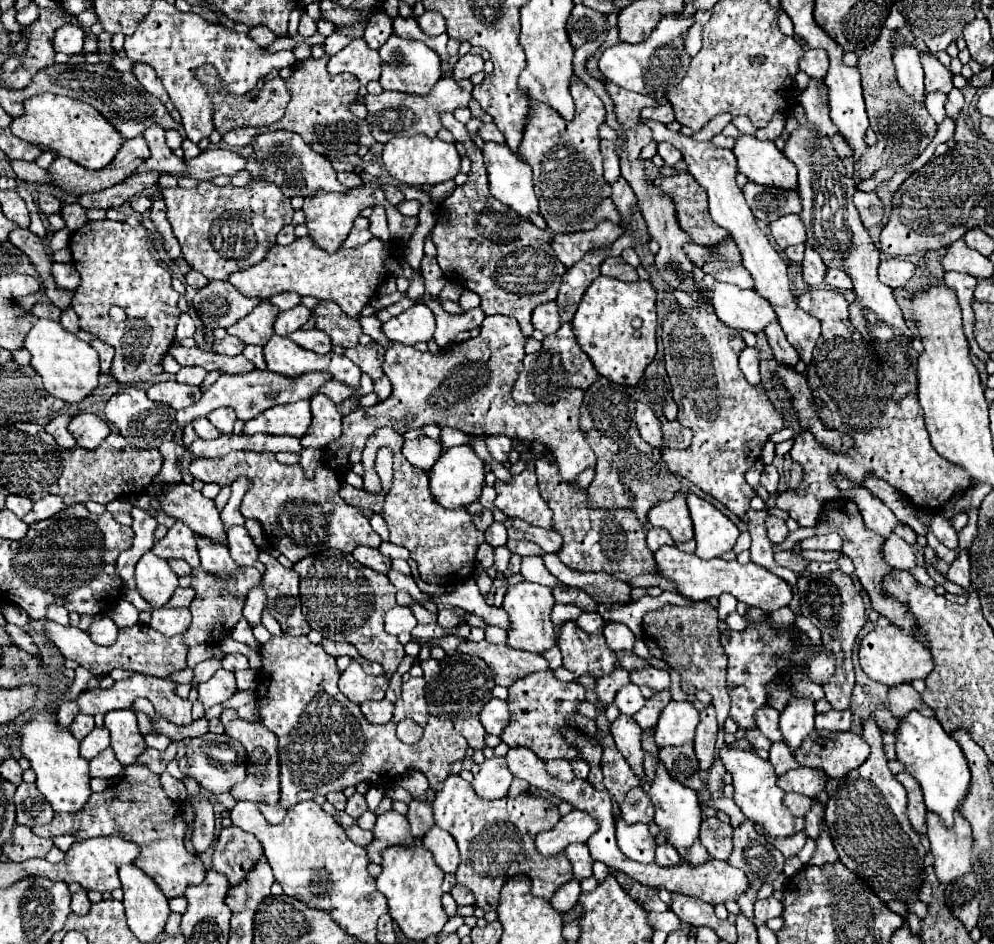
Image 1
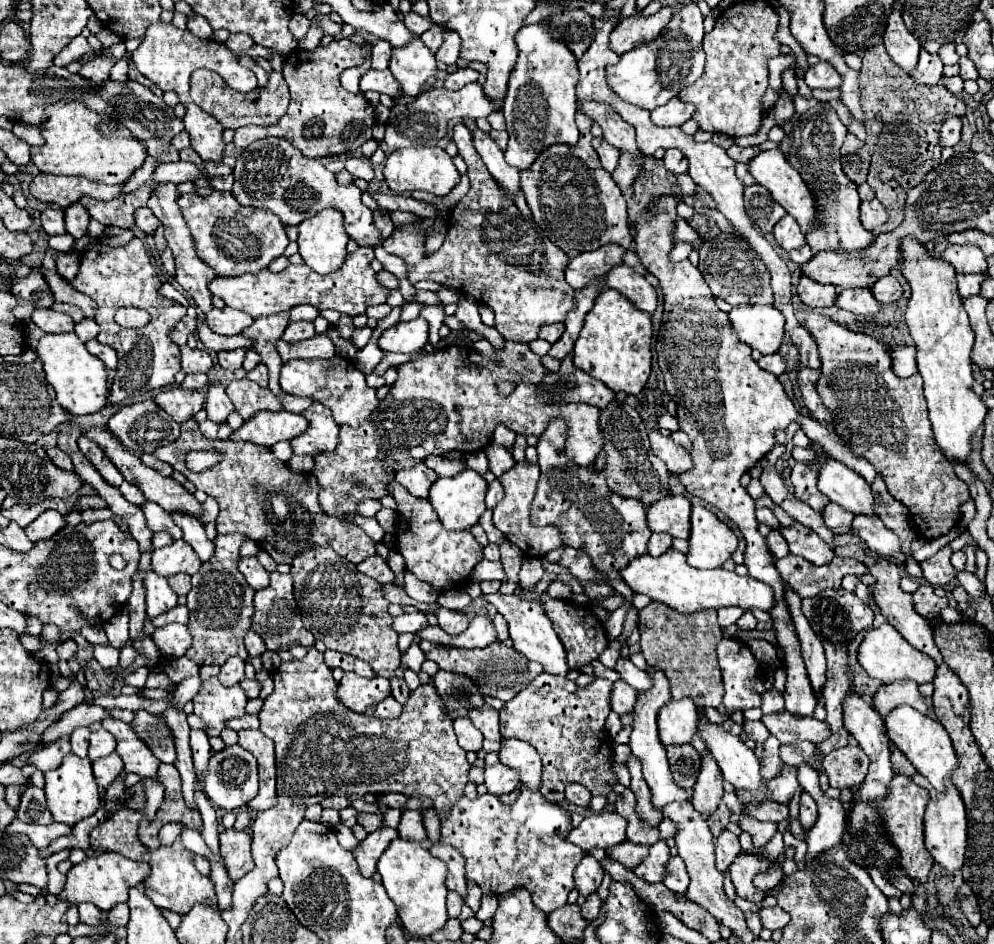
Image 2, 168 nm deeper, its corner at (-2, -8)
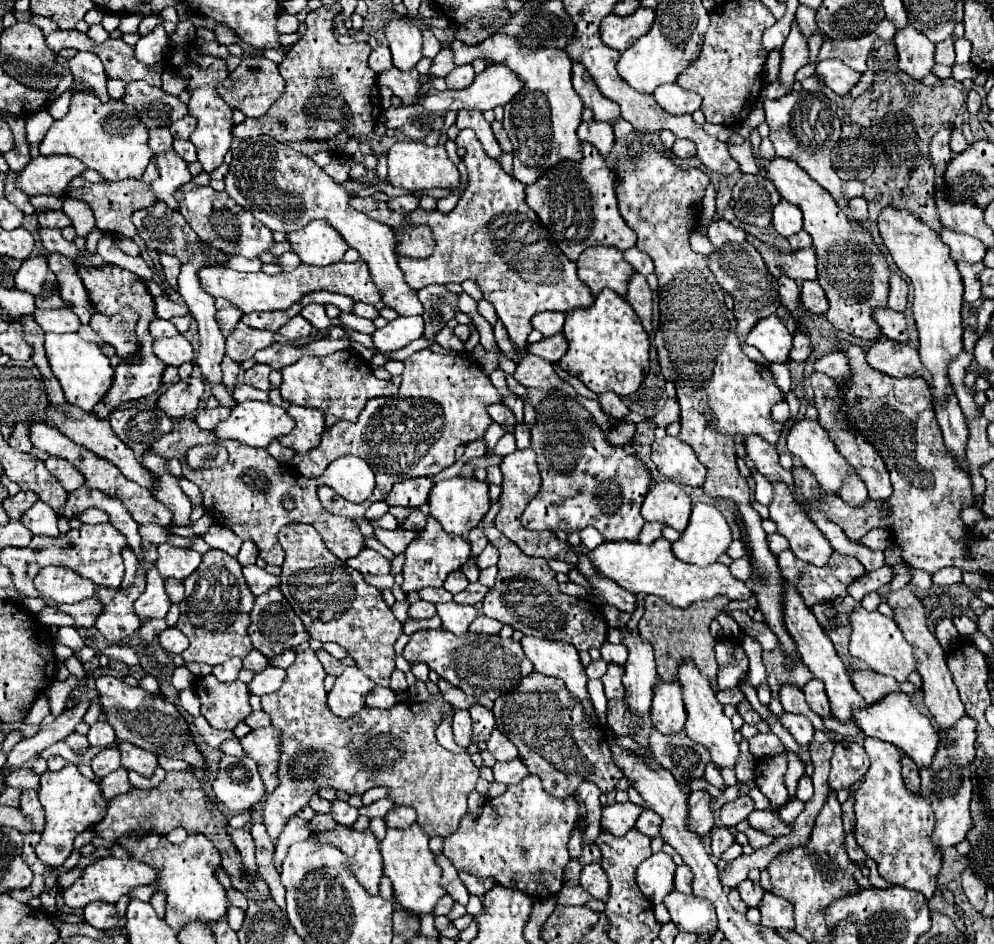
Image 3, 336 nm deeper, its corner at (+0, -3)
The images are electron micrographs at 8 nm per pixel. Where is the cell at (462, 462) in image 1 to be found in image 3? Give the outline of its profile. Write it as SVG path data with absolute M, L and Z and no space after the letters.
M456 476L450 480L442 480L430 490L430 498L428 498L430 516L436 518L448 534L458 534L458 536L466 536L472 528L476 528L480 524L480 520L484 518L484 514L488 512L488 508L490 508L488 484L478 482L476 478L464 480L464 478Z

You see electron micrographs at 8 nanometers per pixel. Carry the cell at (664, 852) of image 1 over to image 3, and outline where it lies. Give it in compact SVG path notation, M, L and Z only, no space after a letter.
M682 864L682 866L676 868L676 880L674 880L674 884L676 884L678 892L692 894L692 870L686 864Z

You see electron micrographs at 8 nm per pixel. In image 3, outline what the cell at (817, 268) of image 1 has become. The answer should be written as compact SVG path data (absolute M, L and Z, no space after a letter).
M802 282L802 306L812 314L826 314L828 300L818 282Z

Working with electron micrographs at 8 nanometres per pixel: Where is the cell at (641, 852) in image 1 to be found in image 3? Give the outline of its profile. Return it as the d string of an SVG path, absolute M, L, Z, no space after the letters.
M652 854L638 866L636 884L652 904L660 904L664 902L664 896L674 890L674 870L676 864L668 854Z

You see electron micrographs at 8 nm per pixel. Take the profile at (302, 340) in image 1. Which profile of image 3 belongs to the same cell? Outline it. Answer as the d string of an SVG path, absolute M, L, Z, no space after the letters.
M238 322L234 332L226 338L226 354L242 364L244 360L252 358L256 350L262 350L274 342L274 334L268 330L254 330L246 324Z

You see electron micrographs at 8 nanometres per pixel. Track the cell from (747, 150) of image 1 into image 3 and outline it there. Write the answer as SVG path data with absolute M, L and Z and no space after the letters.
M774 158L766 164L768 170L768 178L774 182L776 190L780 192L782 198L786 198L788 202L800 206L802 214L804 214L804 230L812 236L814 240L814 248L816 248L816 268L818 268L818 284L824 288L826 298L828 298L828 312L826 312L826 320L836 328L842 330L846 334L852 334L860 340L874 340L876 336L880 336L880 326L876 324L872 312L876 308L886 306L888 302L888 276L890 266L884 258L884 254L880 252L880 248L876 246L872 234L860 226L860 224L852 224L852 220L848 220L848 216L842 212L842 208L836 204L836 200L830 196L830 192L826 192L820 184L816 184L796 162L790 162L786 158Z

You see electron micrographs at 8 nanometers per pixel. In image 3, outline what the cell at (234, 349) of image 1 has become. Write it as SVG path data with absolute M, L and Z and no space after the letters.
M224 356L222 360L222 382L226 386L226 390L232 394L234 388L236 388L236 380L238 380L238 370L240 370L240 364L236 364L230 356Z

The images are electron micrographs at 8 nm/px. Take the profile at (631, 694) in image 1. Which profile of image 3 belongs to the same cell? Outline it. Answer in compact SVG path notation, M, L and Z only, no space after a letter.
M608 664L606 674L602 676L604 682L604 690L606 690L606 698L624 698L624 686L622 686L622 676L624 676L624 668L616 666L616 664Z

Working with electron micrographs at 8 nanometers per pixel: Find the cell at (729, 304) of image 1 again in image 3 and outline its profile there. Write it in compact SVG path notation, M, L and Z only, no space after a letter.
M778 316L760 320L748 334L746 344L758 348L768 362L780 362L780 364L790 362L792 334Z

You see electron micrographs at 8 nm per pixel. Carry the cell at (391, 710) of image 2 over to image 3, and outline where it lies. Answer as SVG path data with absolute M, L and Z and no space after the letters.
M376 686L366 696L366 706L372 706L372 708L392 708L394 704L396 704L396 694L390 688Z

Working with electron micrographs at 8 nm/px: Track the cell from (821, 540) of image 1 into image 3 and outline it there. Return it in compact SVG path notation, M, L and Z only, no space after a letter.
M772 484L774 488L774 500L770 502L770 520L778 524L778 532L788 538L790 550L804 562L810 562L814 566L828 564L828 558L832 556L832 546L828 544L826 536L820 536L820 530L808 516L804 516L804 510L794 500L790 488L786 484Z

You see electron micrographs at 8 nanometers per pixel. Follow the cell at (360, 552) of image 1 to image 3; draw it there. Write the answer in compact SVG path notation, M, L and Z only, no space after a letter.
M362 548L362 552L346 562L360 574L390 574L390 562L372 548Z

